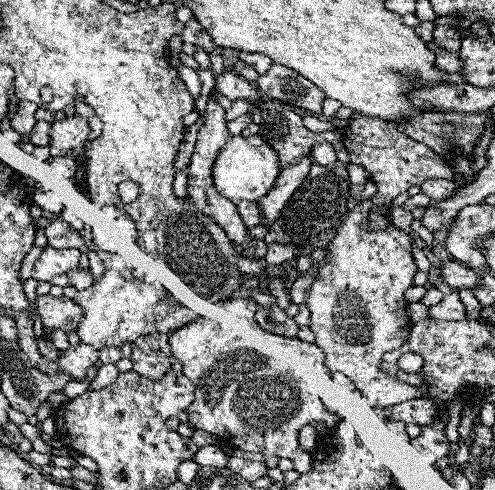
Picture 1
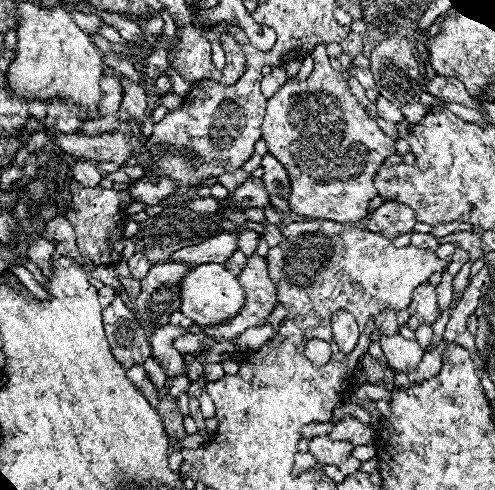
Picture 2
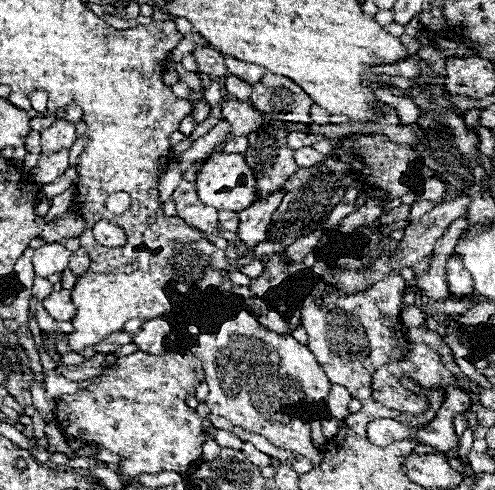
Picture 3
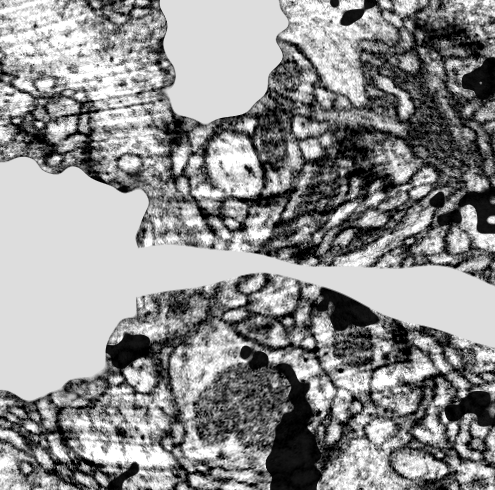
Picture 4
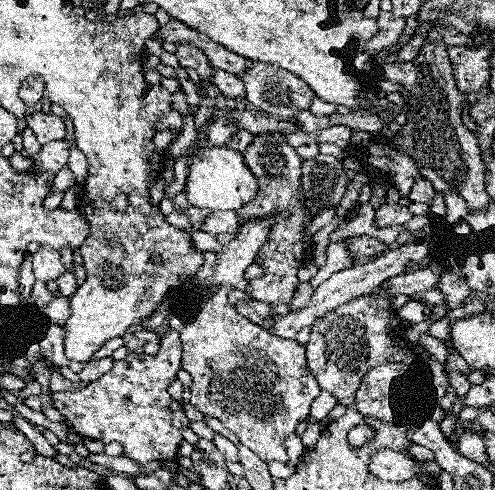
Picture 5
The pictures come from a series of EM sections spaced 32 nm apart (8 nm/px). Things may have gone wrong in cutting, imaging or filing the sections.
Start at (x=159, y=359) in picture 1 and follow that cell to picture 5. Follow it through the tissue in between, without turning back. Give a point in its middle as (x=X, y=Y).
(x=148, y=342)

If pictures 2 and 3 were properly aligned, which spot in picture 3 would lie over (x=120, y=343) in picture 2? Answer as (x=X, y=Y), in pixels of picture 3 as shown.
(x=283, y=89)

